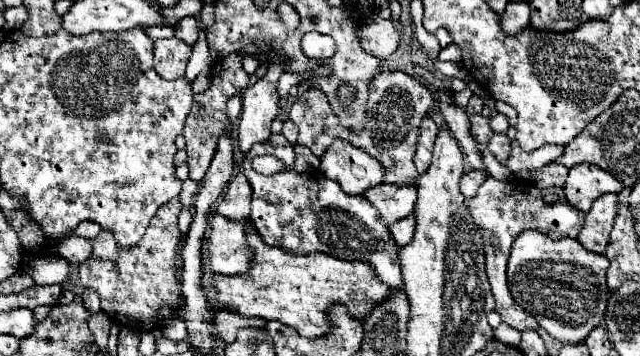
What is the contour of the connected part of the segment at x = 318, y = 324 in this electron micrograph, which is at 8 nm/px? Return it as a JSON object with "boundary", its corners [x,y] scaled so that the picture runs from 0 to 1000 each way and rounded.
{"boundary":[[[391,612],[381,624],[381,652],[388,691],[394,697],[388,764],[366,775],[331,775],[341,854],[347,865],[372,876],[375,888],[434,899],[466,927],[472,944],[491,949],[506,944],[516,927],[516,910],[509,899],[516,854],[538,854],[544,860],[550,888],[566,899],[591,848],[603,843],[613,815],[591,787],[591,775],[572,736],[538,736],[500,708],[488,708],[481,719],[453,719],[441,697],[425,697],[422,685],[413,685]]]}

